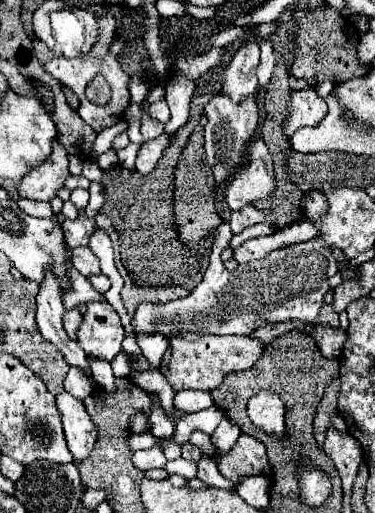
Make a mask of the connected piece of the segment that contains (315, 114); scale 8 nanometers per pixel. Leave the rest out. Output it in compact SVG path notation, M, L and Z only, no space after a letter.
M314 89L292 91L290 105L288 105L288 117L284 119L282 131L290 139L294 131L300 127L316 127L326 117L326 113L328 113L328 107L316 95Z

